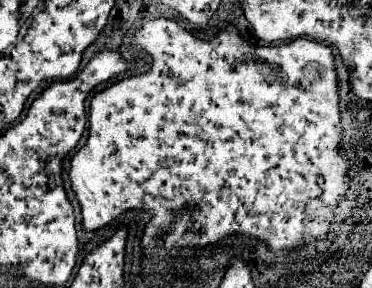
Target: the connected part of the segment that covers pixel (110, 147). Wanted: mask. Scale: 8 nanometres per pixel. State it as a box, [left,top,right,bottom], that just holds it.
[71,18,349,257]

